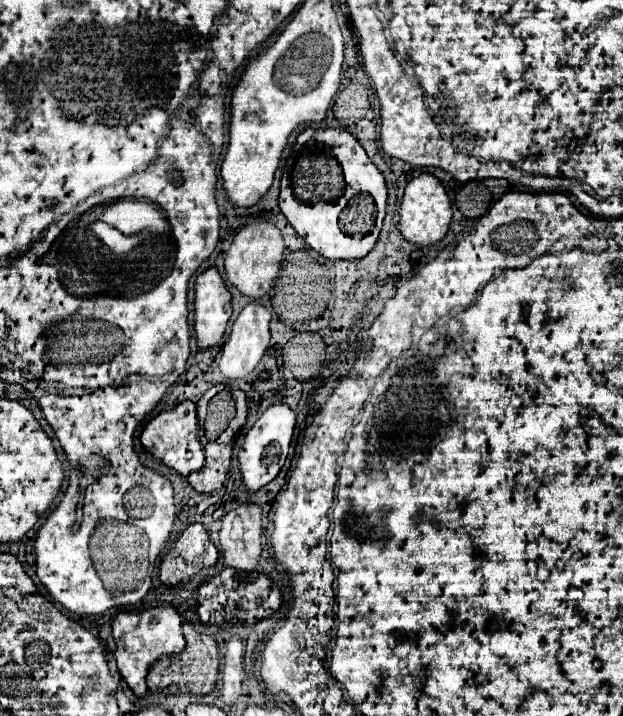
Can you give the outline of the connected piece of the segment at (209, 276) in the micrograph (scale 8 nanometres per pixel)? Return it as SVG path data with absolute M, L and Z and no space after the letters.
M215 266L195 278L195 336L199 348L219 344L231 318L231 294Z

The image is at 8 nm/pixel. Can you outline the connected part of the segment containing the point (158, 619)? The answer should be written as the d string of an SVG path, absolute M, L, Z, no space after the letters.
M171 604L147 608L143 612L119 612L113 620L113 638L117 642L115 660L119 674L135 692L135 696L145 696L147 670L159 656L177 654L185 648L185 638L181 634L181 616Z

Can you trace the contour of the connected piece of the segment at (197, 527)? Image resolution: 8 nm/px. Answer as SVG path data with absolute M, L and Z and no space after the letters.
M193 522L179 534L173 548L161 558L161 582L167 586L185 582L193 574L199 574L201 568L213 566L217 558L219 552L209 540L207 528L201 522Z

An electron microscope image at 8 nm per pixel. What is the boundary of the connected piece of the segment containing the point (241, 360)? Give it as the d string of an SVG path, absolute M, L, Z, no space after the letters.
M249 302L241 310L241 314L237 316L237 320L231 326L231 334L223 346L223 356L219 362L219 368L227 380L243 378L259 364L265 350L269 348L269 322L271 322L271 312L265 306L261 306L259 302Z

